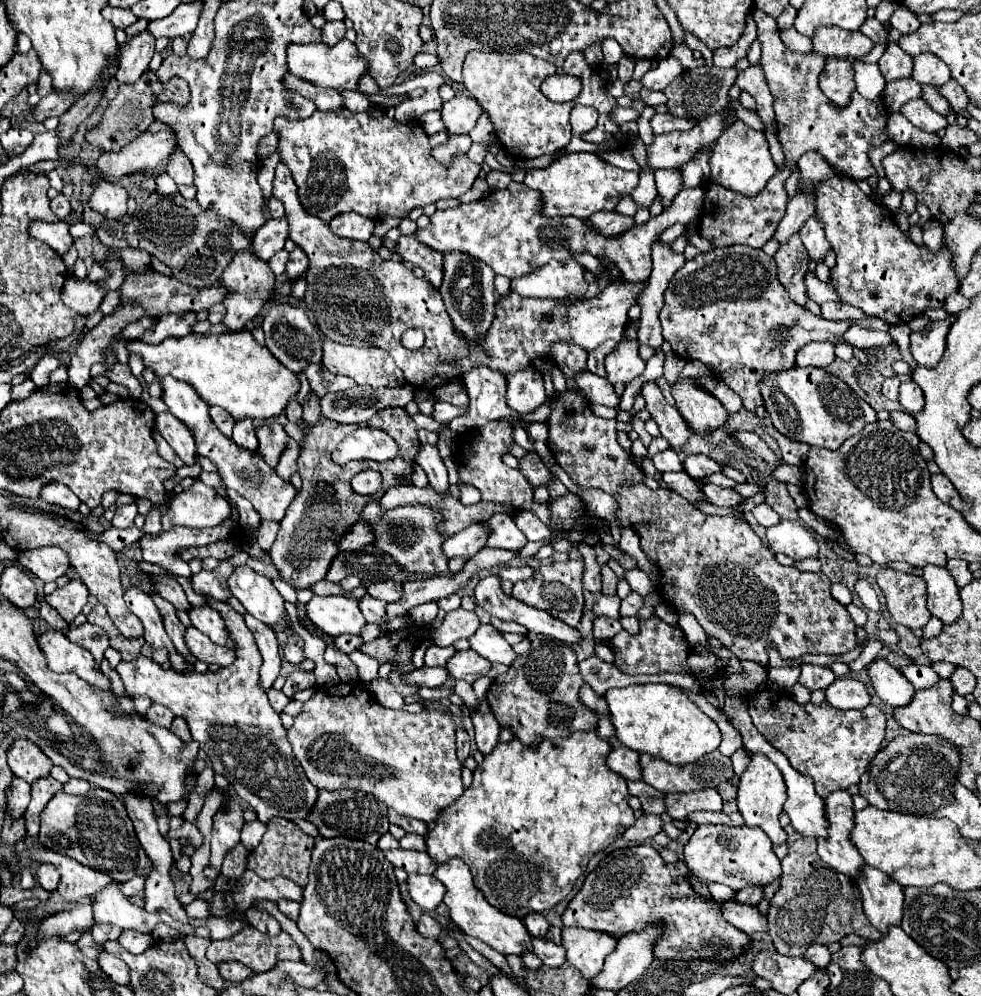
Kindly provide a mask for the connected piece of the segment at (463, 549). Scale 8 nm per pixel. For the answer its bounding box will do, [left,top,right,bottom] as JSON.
[443,521,487,557]

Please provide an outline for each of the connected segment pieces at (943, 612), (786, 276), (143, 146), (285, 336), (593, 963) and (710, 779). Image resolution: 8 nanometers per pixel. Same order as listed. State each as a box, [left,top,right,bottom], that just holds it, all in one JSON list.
[[923,567,961,625],[775,233,809,305],[95,121,177,179],[261,303,323,373],[561,927,617,979],[639,749,733,793]]

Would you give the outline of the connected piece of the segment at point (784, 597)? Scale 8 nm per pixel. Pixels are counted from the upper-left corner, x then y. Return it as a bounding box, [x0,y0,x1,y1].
[547,343,855,663]

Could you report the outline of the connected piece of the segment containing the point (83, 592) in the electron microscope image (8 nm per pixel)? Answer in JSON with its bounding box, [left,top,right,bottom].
[45,579,89,623]

